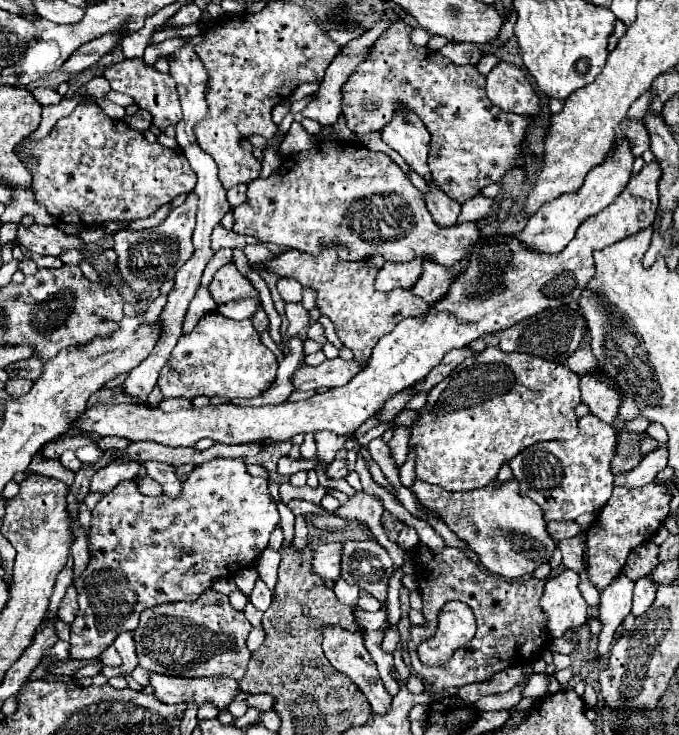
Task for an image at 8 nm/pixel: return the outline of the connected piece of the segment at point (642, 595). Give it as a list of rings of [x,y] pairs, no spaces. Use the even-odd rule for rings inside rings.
[[[642,576],[640,580],[636,580],[634,604],[632,604],[634,616],[642,616],[650,608],[650,604],[654,602],[654,596],[656,596],[656,588],[658,588],[658,584],[654,584],[652,576]]]

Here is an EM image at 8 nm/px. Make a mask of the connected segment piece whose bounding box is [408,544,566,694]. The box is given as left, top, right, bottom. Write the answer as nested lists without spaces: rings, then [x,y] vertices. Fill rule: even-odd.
[[[418,544],[414,550],[408,552],[414,560],[414,578],[418,582],[418,592],[422,596],[422,616],[426,618],[426,624],[412,626],[410,628],[410,642],[408,642],[408,654],[412,658],[412,672],[426,682],[426,692],[436,694],[448,688],[462,688],[470,682],[490,680],[496,672],[502,672],[510,666],[524,666],[534,662],[542,648],[552,642],[552,636],[546,628],[548,616],[540,608],[540,598],[544,596],[544,584],[552,578],[556,578],[562,570],[566,570],[564,564],[554,568],[548,578],[540,580],[530,576],[528,580],[506,580],[500,578],[488,570],[484,570],[478,562],[470,560],[462,550],[446,546],[442,552],[434,552],[426,544]],[[440,600],[460,600],[466,602],[474,616],[478,630],[474,638],[458,648],[450,662],[446,666],[438,668],[426,668],[418,656],[416,648],[422,640],[430,638],[436,628],[436,612],[440,610]],[[504,650],[504,654],[502,654]]]

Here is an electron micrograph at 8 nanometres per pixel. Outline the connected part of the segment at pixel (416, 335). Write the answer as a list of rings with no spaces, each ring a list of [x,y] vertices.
[[[652,160],[650,164],[644,164],[644,168],[630,178],[624,192],[620,192],[618,198],[602,212],[586,218],[578,226],[574,240],[570,240],[570,244],[558,254],[528,248],[516,236],[506,234],[492,234],[490,238],[480,240],[468,256],[466,270],[452,280],[446,296],[436,300],[424,316],[404,318],[388,336],[382,336],[372,350],[370,364],[340,388],[330,388],[324,394],[314,394],[312,398],[300,402],[282,402],[262,408],[218,404],[162,412],[160,408],[144,404],[106,404],[86,408],[76,426],[100,436],[124,436],[132,442],[152,440],[164,446],[194,446],[202,438],[210,438],[220,444],[248,444],[262,440],[286,442],[294,434],[316,434],[322,430],[330,430],[340,436],[352,434],[366,422],[366,418],[376,414],[388,398],[426,378],[452,348],[464,348],[484,334],[510,328],[514,322],[534,316],[546,308],[566,306],[568,302],[578,300],[582,288],[594,276],[592,252],[654,222],[660,180],[660,162]]]

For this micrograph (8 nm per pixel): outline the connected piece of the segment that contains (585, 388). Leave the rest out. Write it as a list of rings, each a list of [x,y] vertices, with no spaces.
[[[584,374],[580,378],[580,390],[582,390],[582,402],[588,404],[590,412],[598,416],[606,424],[614,424],[618,418],[618,408],[622,404],[622,394],[612,388],[608,382],[598,380],[598,376]]]

